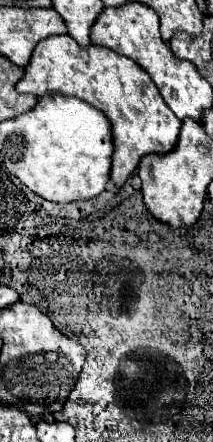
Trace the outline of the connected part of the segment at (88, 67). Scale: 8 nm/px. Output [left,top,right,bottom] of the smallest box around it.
[16,34,182,186]

